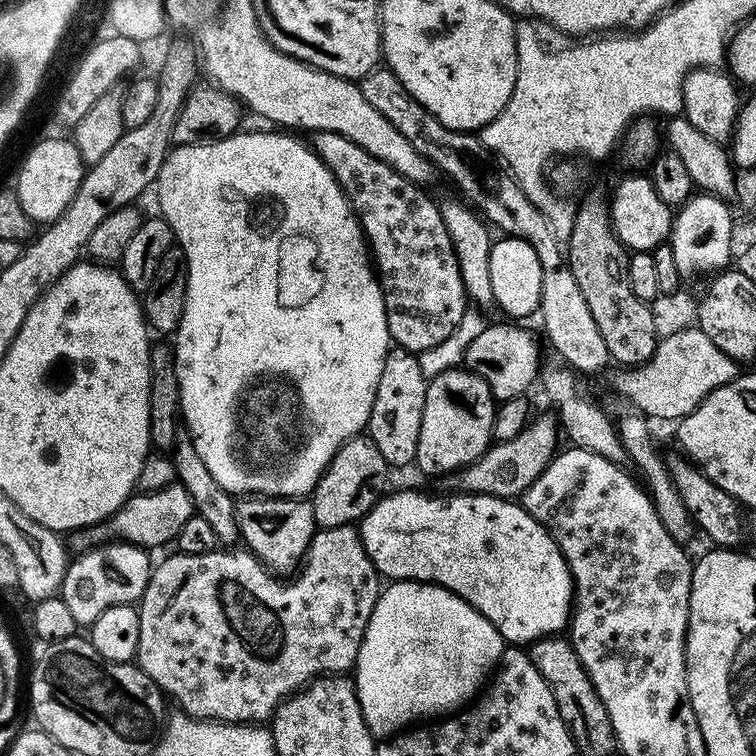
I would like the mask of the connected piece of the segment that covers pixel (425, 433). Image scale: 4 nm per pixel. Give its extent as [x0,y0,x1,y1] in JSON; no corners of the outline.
[415,366,498,476]

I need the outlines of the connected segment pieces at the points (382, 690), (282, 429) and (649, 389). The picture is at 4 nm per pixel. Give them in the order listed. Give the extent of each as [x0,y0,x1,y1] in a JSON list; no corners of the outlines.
[[354,580,505,738],[154,130,390,498],[616,326,738,422]]

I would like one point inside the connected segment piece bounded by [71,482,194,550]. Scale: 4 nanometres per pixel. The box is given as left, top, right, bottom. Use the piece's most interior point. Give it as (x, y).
(148, 520)

